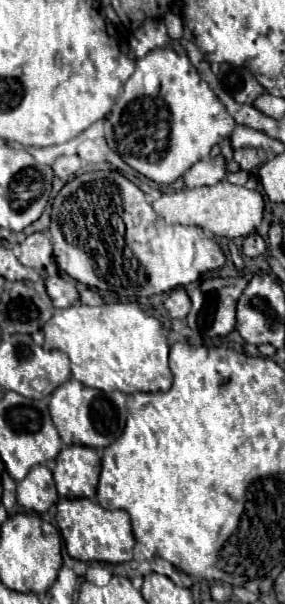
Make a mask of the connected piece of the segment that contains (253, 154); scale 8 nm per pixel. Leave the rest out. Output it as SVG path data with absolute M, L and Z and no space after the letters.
M240 149L240 151L234 151L234 161L240 165L242 171L254 171L262 165L262 155L258 149Z

